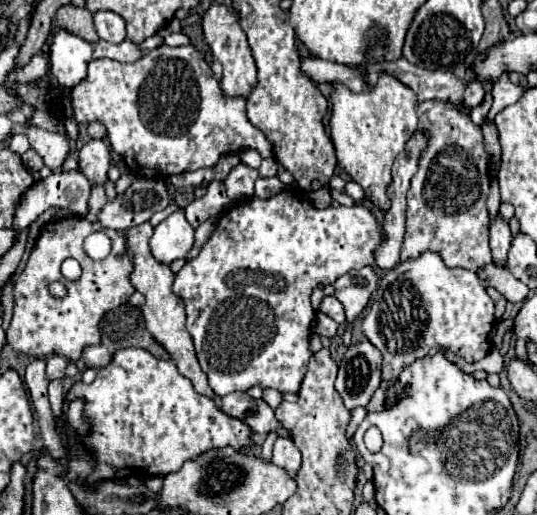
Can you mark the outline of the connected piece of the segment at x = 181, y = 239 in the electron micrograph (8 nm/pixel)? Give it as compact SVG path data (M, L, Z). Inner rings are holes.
M177 209L155 227L151 237L151 253L157 257L157 261L173 263L189 253L193 247L193 235L195 229L185 219L185 211Z

